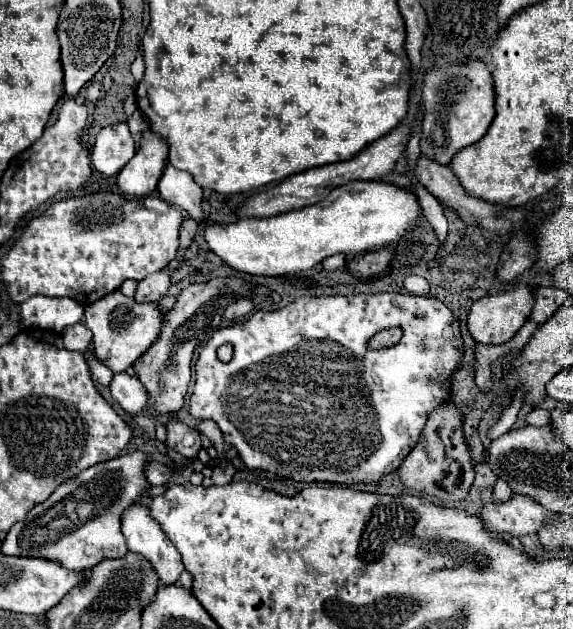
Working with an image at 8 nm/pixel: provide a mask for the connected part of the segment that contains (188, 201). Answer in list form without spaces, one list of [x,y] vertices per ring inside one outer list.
[[[168,165],[158,183],[158,195],[164,201],[168,201],[170,205],[184,209],[192,219],[204,223],[202,187],[196,185],[196,181],[190,177],[190,173],[178,171],[172,165]]]

